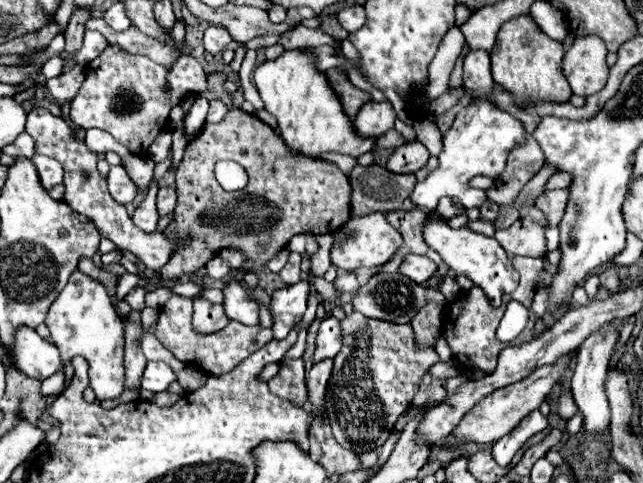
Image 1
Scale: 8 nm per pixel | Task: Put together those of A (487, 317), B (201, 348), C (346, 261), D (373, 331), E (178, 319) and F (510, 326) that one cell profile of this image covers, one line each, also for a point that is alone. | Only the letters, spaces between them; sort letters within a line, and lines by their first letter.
A
B E
C
D
F

